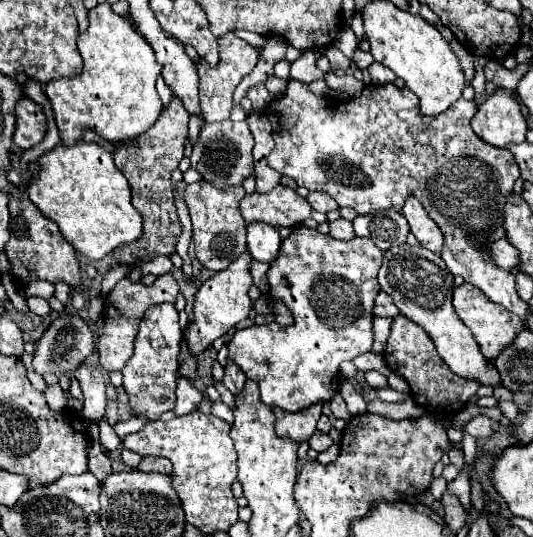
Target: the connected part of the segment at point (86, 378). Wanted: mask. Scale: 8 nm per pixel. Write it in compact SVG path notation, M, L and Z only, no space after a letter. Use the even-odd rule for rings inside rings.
M83 363L83 367L79 367L79 371L75 371L75 377L77 377L77 381L81 383L81 391L83 391L83 395L85 395L83 409L79 411L79 417L81 417L87 425L89 425L89 423L99 425L99 421L101 421L103 415L105 415L105 405L107 405L103 373L101 373L101 369Z

